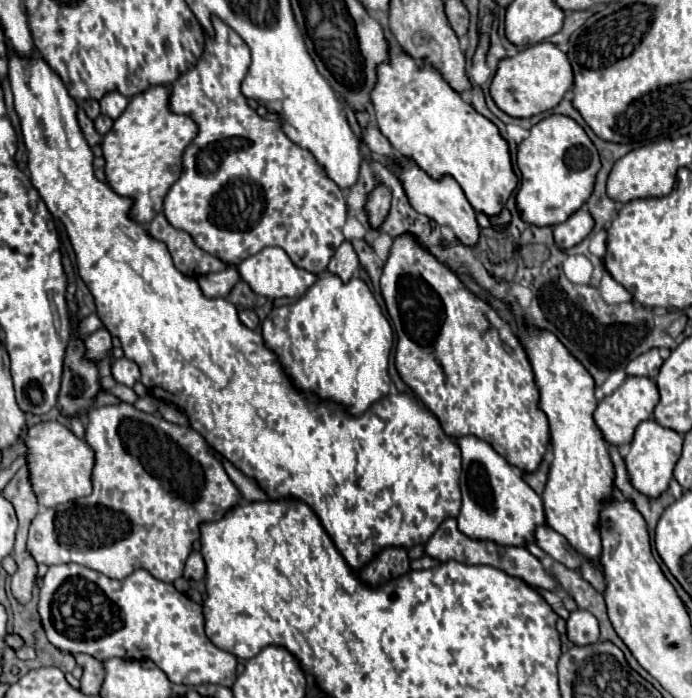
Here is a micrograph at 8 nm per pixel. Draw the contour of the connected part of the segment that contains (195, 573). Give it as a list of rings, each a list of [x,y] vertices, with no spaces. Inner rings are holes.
[[[194,551],[184,567],[184,577],[190,581],[200,581],[204,577],[204,559],[198,551]]]

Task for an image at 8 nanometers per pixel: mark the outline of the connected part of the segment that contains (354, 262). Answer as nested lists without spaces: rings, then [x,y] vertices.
[[[344,241],[344,243],[336,249],[334,257],[332,257],[330,263],[328,263],[328,271],[334,273],[334,275],[338,275],[344,283],[346,283],[350,277],[356,275],[358,267],[360,267],[358,255],[356,255],[356,251],[354,251],[354,247],[352,247],[350,241]]]

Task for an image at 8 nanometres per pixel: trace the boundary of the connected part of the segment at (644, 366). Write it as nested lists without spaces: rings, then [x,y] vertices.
[[[650,349],[650,351],[642,353],[640,357],[636,357],[634,361],[630,361],[628,367],[626,367],[626,373],[628,375],[642,375],[642,377],[656,379],[662,363],[664,363],[664,359],[660,357],[658,349]]]

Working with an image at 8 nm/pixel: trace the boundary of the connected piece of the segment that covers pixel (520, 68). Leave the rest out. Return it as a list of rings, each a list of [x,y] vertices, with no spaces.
[[[542,41],[518,51],[514,57],[504,57],[498,63],[498,71],[490,85],[490,95],[498,109],[510,117],[532,117],[554,109],[572,87],[572,81],[572,67],[566,53],[550,41]]]

